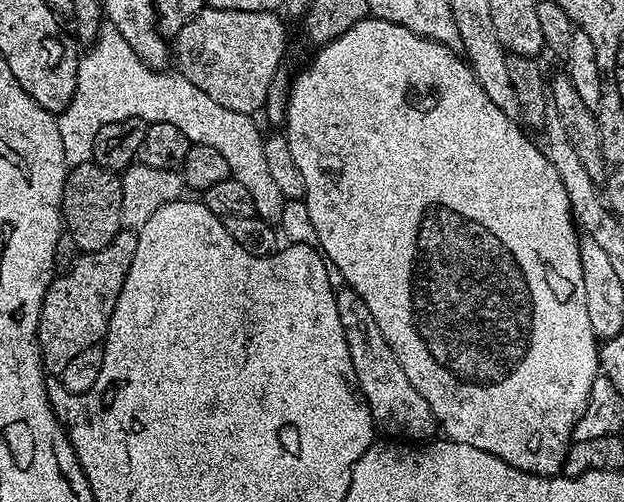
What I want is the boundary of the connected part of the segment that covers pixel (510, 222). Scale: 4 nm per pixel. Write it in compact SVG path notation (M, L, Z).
M367 17L360 20L352 29L348 29L348 33L344 33L339 39L333 39L326 46L317 48L316 54L318 56L289 84L284 134L291 149L292 158L296 161L296 169L299 170L299 175L303 179L304 200L308 207L308 214L312 217L312 226L316 229L317 246L323 256L329 262L334 263L336 269L343 275L345 286L354 290L360 297L360 301L368 305L368 313L372 313L376 325L380 325L380 333L384 333L384 341L388 341L392 353L396 353L396 361L400 361L400 369L404 369L404 377L408 377L408 381L416 385L416 393L420 393L420 397L428 401L434 420L438 422L441 434L446 434L443 436L447 440L472 445L472 449L484 449L484 453L492 453L500 457L500 461L533 475L559 474L566 460L566 450L570 448L572 442L576 421L580 421L588 405L588 393L592 389L592 381L600 374L598 365L600 341L592 333L592 324L588 322L588 309L584 306L584 273L580 265L580 249L578 248L580 231L574 222L574 214L570 211L568 189L564 189L564 181L560 181L560 173L556 173L545 150L539 144L537 147L515 120L508 118L500 109L496 109L496 105L492 105L492 101L488 101L488 93L480 89L469 63L459 55L457 50L445 47L443 43L420 37L404 25Z

